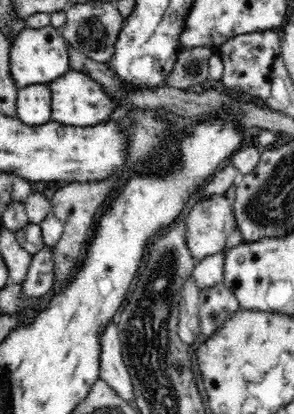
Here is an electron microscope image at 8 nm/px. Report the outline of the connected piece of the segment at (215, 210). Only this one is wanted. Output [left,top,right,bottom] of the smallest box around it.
[184,194,236,261]

